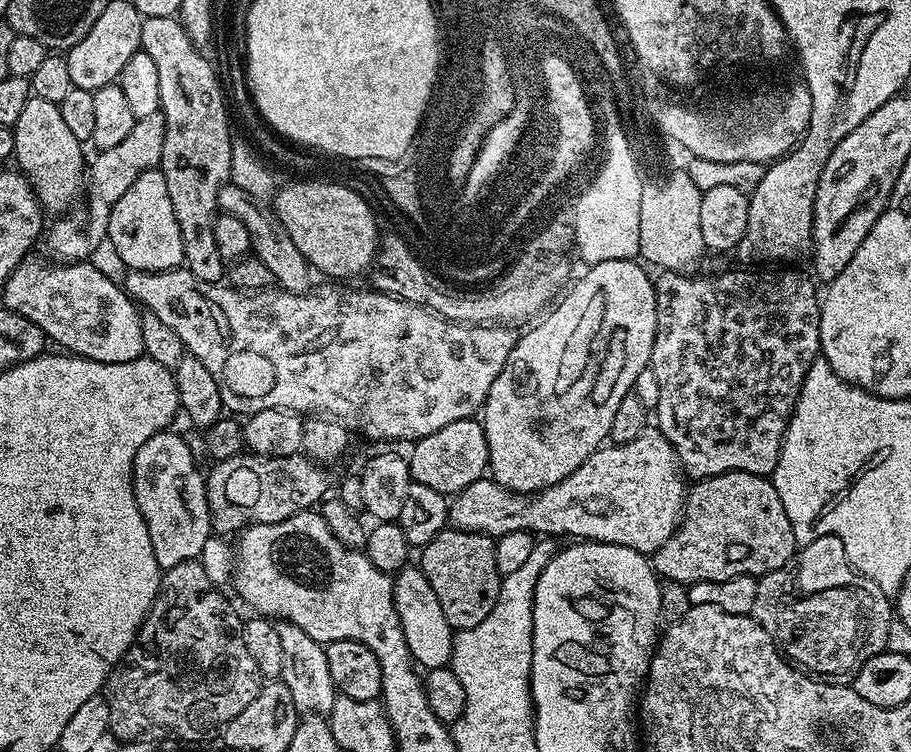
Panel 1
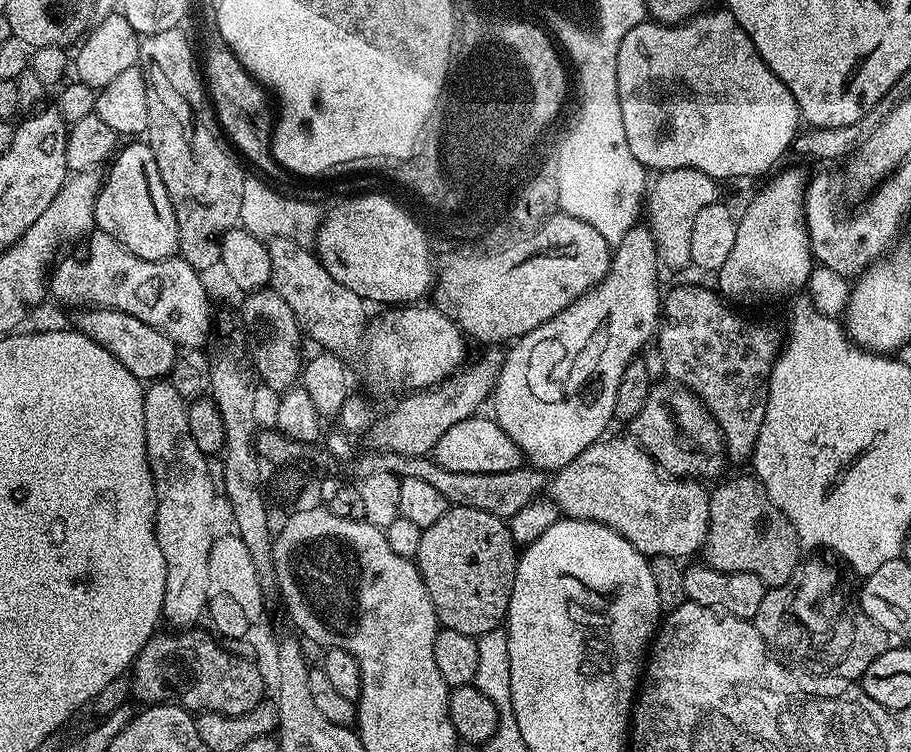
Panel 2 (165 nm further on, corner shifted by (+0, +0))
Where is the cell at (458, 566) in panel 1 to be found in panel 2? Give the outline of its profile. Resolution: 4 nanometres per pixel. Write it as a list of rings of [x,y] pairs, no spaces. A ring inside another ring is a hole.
[[[462,506],[462,507],[449,507],[448,512],[446,514],[442,514],[442,518],[438,518],[438,522],[434,522],[434,526],[430,526],[429,528],[424,529],[424,533],[422,534],[422,543],[418,545],[418,554],[414,557],[414,563],[416,569],[422,574],[422,582],[426,582],[426,590],[430,594],[430,602],[434,602],[434,610],[436,611],[436,619],[439,621],[443,627],[449,628],[450,630],[458,630],[458,634],[466,634],[467,636],[473,638],[479,638],[484,636],[488,632],[495,632],[497,629],[501,627],[505,623],[506,617],[508,615],[508,603],[510,602],[510,598],[512,597],[512,591],[514,590],[514,578],[516,577],[516,561],[518,559],[518,548],[517,545],[512,543],[512,535],[508,533],[507,523],[503,519],[496,517],[494,514],[486,513],[485,510],[476,510],[471,509],[470,506]]]

